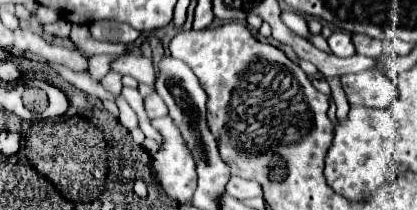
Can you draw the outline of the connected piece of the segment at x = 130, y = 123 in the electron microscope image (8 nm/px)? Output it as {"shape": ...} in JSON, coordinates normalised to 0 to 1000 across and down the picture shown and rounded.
{"shape":[[[285,471],[281,481],[281,500],[285,500],[285,576],[288,586],[307,619],[317,624],[319,614],[331,605],[331,562],[329,538],[309,510],[307,490],[300,490],[295,471]]]}

